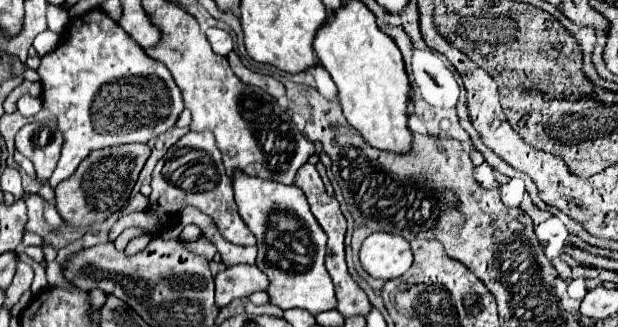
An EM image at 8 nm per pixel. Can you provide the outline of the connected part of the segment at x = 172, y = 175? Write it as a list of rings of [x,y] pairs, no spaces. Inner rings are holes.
[[[188,132],[174,146],[168,148],[168,152],[158,160],[152,172],[152,194],[150,194],[148,212],[136,212],[132,216],[122,216],[110,230],[110,238],[116,240],[120,232],[130,226],[138,226],[148,232],[152,228],[158,228],[158,230],[170,228],[178,222],[182,208],[188,204],[206,212],[216,222],[224,240],[232,244],[240,244],[240,246],[256,244],[256,236],[248,230],[248,226],[238,214],[234,192],[232,192],[232,180],[226,176],[220,150],[216,148],[214,136],[210,132]]]

